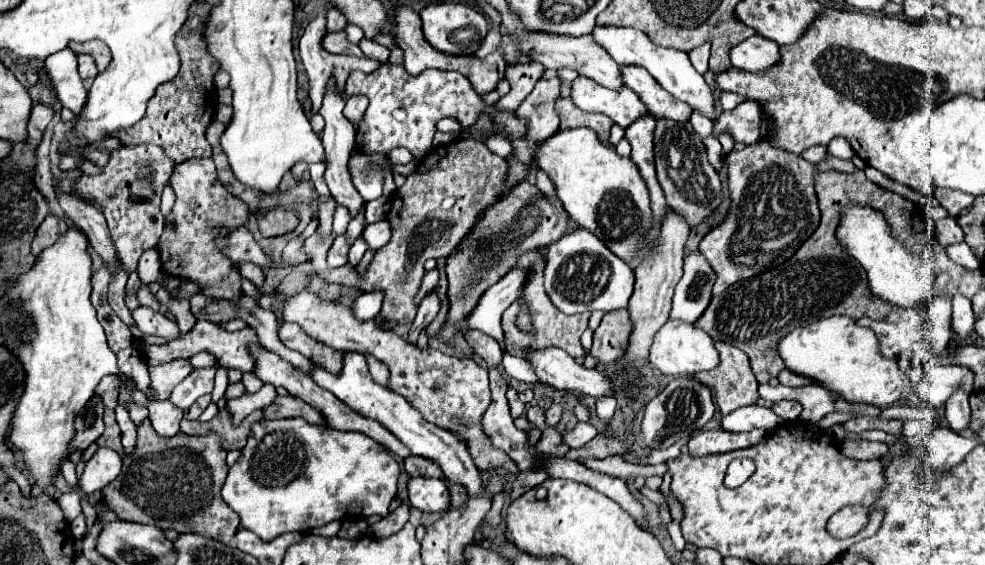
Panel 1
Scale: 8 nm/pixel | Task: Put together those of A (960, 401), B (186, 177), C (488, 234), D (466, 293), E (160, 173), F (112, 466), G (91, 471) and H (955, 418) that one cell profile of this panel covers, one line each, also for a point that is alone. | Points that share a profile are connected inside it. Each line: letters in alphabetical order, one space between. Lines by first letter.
A H
B
C D
E
F G

